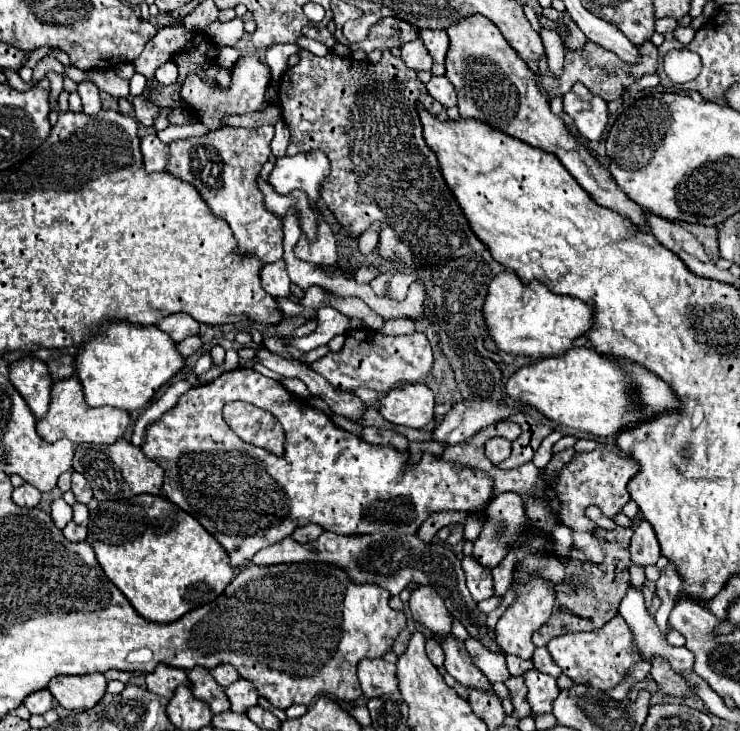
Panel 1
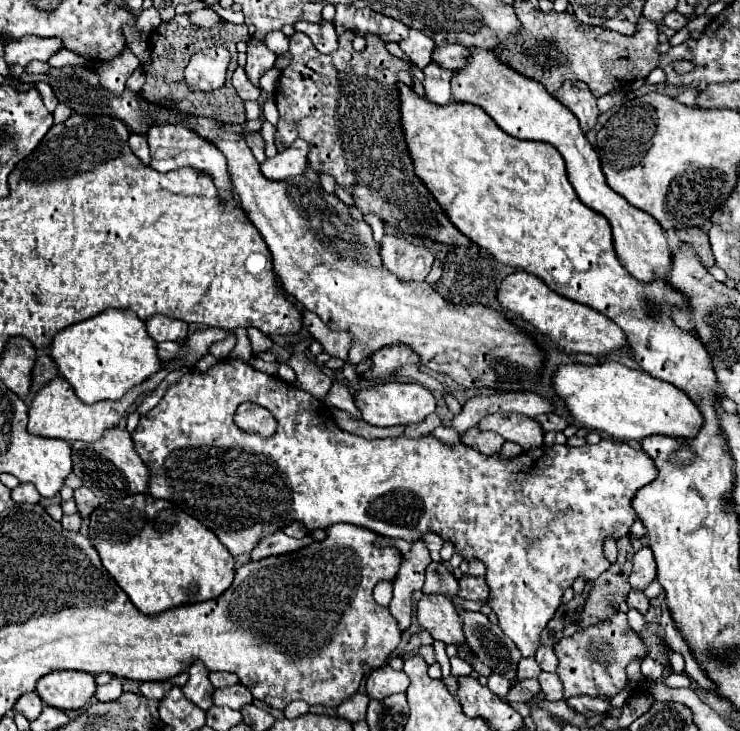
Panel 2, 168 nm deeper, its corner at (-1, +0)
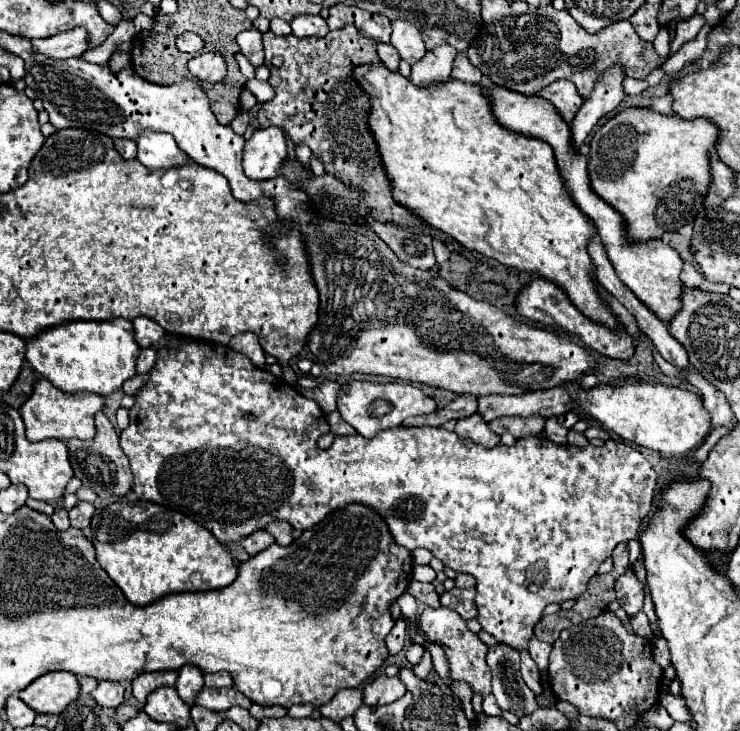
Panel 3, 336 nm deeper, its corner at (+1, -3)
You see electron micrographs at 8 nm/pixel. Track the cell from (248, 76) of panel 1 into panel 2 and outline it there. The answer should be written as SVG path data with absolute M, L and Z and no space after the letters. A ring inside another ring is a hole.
M251 40L249 46L247 46L247 64L245 64L245 72L247 72L247 78L259 86L259 78L263 72L271 70L275 66L275 60L277 56L267 50L267 46L263 42L255 42Z

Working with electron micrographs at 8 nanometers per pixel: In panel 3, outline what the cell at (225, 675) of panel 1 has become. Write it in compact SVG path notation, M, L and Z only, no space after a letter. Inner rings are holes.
M221 671L221 673L205 673L203 679L205 679L207 687L217 687L219 689L219 687L231 687L233 685L231 675L225 673L225 671Z

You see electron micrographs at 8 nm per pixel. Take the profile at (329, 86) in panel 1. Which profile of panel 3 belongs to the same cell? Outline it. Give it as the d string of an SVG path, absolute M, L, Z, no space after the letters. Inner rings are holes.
M267 31L263 33L263 45L265 65L271 71L269 85L277 91L277 95L273 101L261 105L261 127L277 125L293 139L293 143L307 143L313 155L321 159L327 173L333 173L341 181L349 181L349 187L353 183L353 189L363 193L363 199L377 221L389 221L395 225L413 223L427 227L411 211L403 209L393 201L391 185L385 177L377 145L373 143L373 135L367 127L369 97L365 97L365 91L357 85L357 81L351 75L355 66L379 63L375 51L377 43L357 33L357 59L353 59L355 53L351 41L345 49L345 41L339 31L331 31L327 37L307 39L299 39L295 35L277 37L275 33Z

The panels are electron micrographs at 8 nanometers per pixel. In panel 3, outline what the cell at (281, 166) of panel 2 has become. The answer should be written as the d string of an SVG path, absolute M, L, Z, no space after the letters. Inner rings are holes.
M277 127L257 129L243 149L243 171L251 179L273 179L287 159L285 135Z

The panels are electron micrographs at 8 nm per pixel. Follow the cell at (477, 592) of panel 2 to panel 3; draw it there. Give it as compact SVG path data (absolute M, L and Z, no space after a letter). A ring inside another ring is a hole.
M451 589L451 591L445 591L439 601L441 601L443 607L449 607L449 609L457 611L461 615L461 619L465 619L465 621L477 617L475 589Z

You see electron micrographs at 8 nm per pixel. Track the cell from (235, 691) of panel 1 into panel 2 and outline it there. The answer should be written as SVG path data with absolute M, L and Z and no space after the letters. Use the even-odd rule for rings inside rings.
M235 684L235 686L227 686L227 688L217 688L213 692L213 702L219 706L227 706L233 710L241 710L243 706L247 706L253 700L251 690L243 684Z

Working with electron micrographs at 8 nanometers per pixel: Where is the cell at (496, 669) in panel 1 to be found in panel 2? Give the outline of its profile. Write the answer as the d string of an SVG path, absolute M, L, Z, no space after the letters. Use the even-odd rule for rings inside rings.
M491 674L491 676L487 678L487 686L489 686L489 690L493 690L499 698L505 698L507 692L509 692L509 688L511 688L511 682L509 682L507 678L503 678L501 674Z

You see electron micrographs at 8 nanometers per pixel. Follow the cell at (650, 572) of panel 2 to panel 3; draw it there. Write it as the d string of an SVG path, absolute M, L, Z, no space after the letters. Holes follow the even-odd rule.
M633 571L623 573L617 581L615 581L615 595L619 605L627 611L629 617L633 617L635 613L641 611L643 607L643 585L639 583L639 579L635 577Z

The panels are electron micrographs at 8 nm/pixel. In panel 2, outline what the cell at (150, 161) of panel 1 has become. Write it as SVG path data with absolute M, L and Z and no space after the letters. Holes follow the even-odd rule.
M131 134L129 136L129 146L133 150L133 154L143 160L145 164L151 164L151 154L149 154L149 142L147 142L147 136L143 134Z

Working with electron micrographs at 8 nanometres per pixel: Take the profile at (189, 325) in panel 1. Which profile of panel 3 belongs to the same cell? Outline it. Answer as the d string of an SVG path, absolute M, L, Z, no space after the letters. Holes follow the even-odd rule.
M149 317L133 319L133 331L135 331L135 343L143 349L157 345L165 337L165 331L161 329L161 325L151 321Z

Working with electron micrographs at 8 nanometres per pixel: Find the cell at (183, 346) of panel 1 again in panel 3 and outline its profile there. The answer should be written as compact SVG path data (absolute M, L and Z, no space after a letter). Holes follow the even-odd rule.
M141 349L139 357L137 357L137 373L139 373L139 375L149 373L151 367L155 365L155 359L157 359L155 349Z

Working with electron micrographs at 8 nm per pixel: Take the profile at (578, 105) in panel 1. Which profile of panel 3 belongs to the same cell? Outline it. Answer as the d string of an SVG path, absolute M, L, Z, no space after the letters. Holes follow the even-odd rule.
M565 79L555 81L553 85L547 85L545 89L541 89L537 93L537 97L549 101L557 109L557 113L563 117L563 121L567 121L567 123L573 121L577 109L581 107L581 101L583 101L579 97L575 85L571 81L565 81Z

